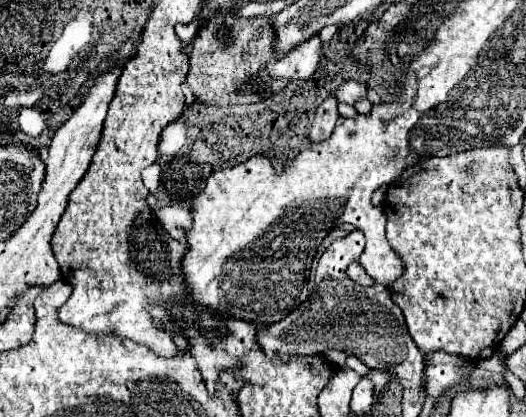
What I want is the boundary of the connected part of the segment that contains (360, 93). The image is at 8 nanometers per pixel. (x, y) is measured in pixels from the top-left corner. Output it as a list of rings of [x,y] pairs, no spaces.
[[[348,80],[335,91],[334,97],[338,102],[346,102],[346,104],[352,106],[356,100],[366,98],[366,94],[368,94],[367,84],[356,82],[356,80]]]

